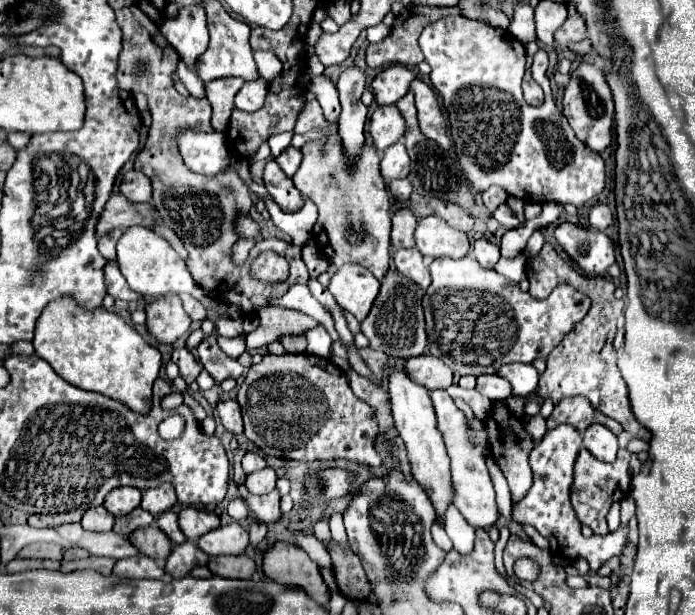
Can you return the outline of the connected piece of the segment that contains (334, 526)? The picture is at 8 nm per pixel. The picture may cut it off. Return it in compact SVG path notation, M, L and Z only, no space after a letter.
M339 512L331 514L331 536L335 538L335 542L341 542L343 546L347 546L347 534L345 534L343 518L341 518Z

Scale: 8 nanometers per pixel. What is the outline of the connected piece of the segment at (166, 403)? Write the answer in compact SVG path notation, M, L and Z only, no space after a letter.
M173 392L161 400L161 406L164 410L170 411L179 407L183 403L183 395Z

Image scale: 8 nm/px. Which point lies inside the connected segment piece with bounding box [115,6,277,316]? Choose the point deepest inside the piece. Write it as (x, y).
(200, 210)

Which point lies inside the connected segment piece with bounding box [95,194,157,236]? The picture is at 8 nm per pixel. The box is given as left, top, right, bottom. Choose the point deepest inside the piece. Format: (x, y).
(119, 213)

